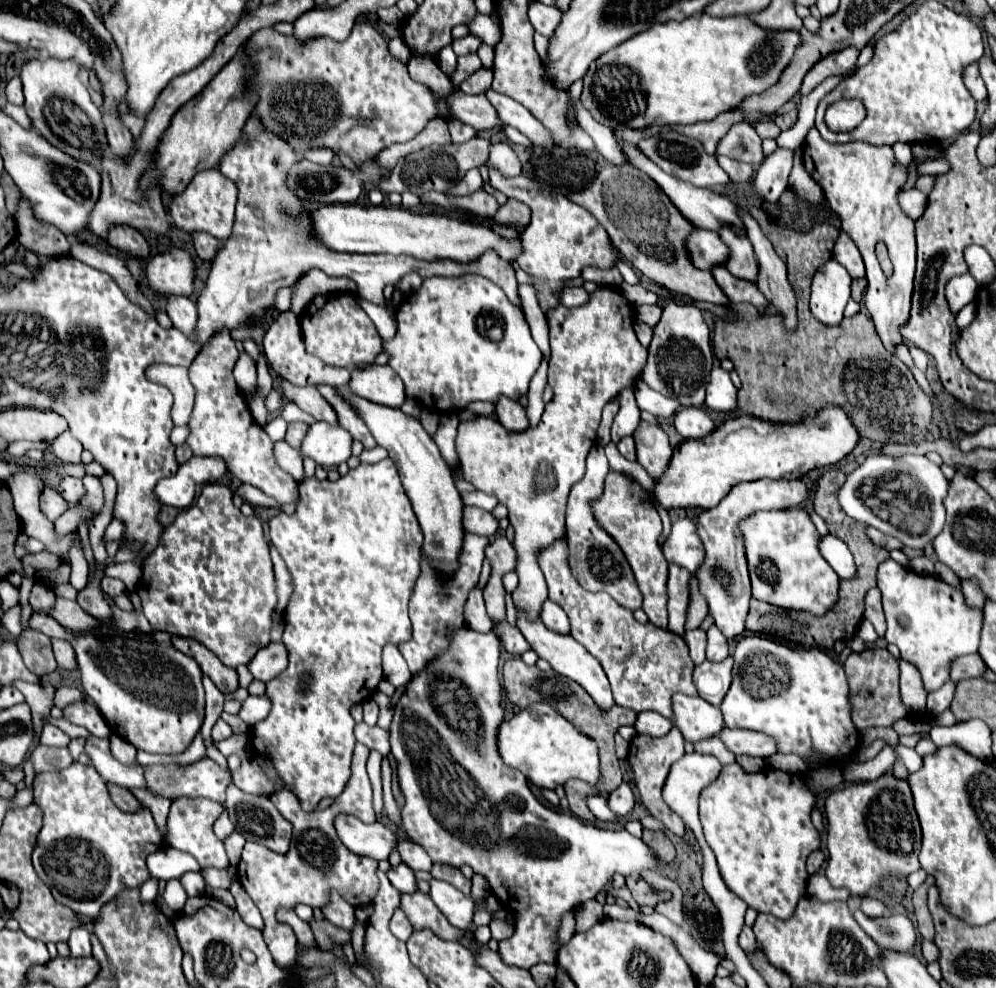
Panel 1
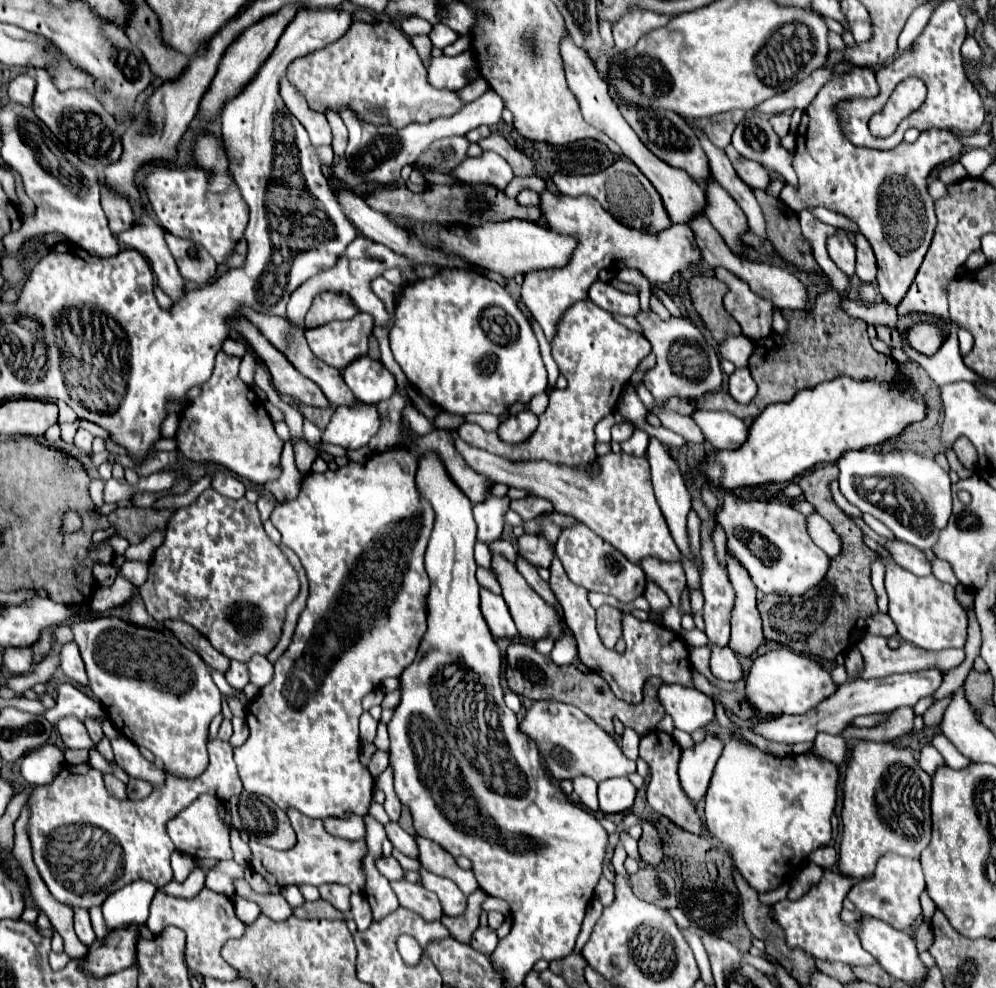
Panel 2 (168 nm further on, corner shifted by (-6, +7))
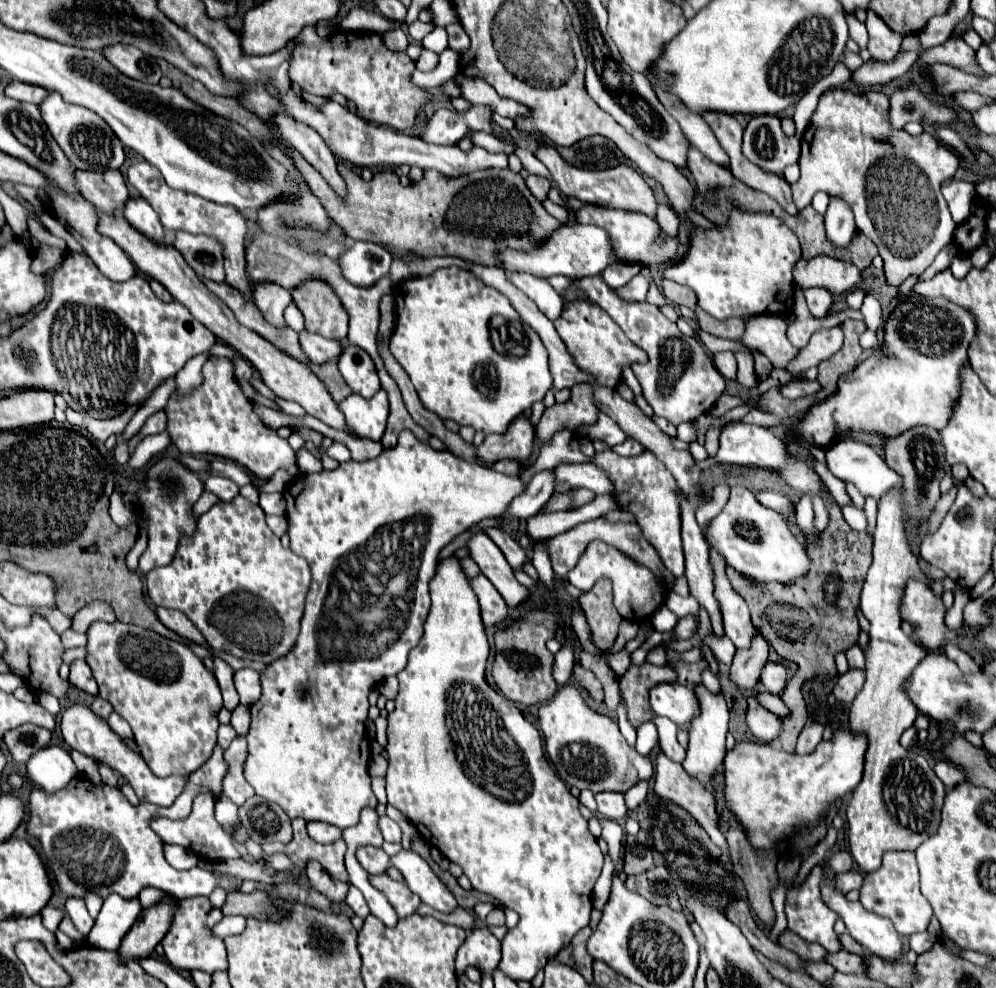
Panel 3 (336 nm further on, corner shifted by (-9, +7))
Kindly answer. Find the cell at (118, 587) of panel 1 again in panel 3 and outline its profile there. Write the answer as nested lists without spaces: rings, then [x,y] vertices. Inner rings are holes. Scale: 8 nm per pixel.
[[[160,458],[144,476],[146,490],[136,492],[140,500],[140,510],[148,518],[148,548],[140,556],[140,572],[150,572],[156,566],[166,566],[176,552],[180,538],[192,536],[196,532],[198,516],[194,516],[192,506],[204,492],[204,480],[186,468],[178,458]]]

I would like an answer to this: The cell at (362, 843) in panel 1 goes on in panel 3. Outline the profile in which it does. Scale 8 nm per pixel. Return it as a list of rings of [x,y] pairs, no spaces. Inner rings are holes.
[[[308,822],[308,834],[310,838],[314,838],[320,844],[330,844],[336,842],[340,838],[340,828],[332,826],[332,824],[320,824],[320,822]]]

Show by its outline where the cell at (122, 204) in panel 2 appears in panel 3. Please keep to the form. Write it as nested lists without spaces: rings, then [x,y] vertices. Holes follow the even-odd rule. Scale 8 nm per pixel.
[[[118,170],[106,172],[74,172],[78,192],[92,202],[94,206],[112,212],[116,208],[124,208],[128,196],[126,182]]]

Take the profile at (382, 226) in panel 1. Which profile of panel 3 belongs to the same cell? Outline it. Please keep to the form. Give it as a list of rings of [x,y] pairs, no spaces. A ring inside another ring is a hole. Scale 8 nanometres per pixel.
[[[564,224],[542,246],[532,248],[530,252],[504,250],[500,254],[500,258],[502,258],[502,264],[506,270],[528,272],[528,274],[538,276],[538,278],[562,274],[562,276],[568,276],[572,280],[578,280],[584,276],[598,276],[610,264],[618,262],[608,232],[604,232],[604,228],[600,228],[600,226],[590,226],[590,224]]]

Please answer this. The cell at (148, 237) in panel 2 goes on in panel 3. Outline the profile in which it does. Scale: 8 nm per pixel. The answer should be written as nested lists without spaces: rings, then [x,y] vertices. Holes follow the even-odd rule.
[[[128,198],[128,204],[124,204],[124,216],[142,234],[154,240],[164,240],[164,228],[154,208],[144,198]]]

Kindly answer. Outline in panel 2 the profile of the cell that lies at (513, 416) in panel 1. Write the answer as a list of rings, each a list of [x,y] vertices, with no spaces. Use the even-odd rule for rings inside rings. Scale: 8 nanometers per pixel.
[[[525,408],[517,416],[507,416],[499,424],[497,432],[499,432],[501,440],[505,440],[509,444],[517,444],[517,442],[527,440],[535,432],[535,428],[537,428],[537,416],[529,408]]]

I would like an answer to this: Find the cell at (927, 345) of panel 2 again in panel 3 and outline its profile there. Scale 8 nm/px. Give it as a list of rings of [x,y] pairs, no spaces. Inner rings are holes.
[[[908,296],[900,300],[894,308],[890,318],[884,324],[884,344],[866,358],[856,370],[848,372],[838,382],[838,392],[830,396],[826,402],[816,404],[806,418],[796,424],[794,436],[804,436],[806,440],[812,438],[816,446],[828,446],[836,436],[844,434],[846,430],[868,432],[874,436],[880,434],[884,438],[898,436],[908,428],[914,426],[932,426],[936,430],[944,428],[952,416],[952,404],[956,404],[956,396],[960,396],[960,372],[968,364],[968,348],[976,336],[976,322],[972,312],[944,300],[942,296],[928,298],[928,296]]]

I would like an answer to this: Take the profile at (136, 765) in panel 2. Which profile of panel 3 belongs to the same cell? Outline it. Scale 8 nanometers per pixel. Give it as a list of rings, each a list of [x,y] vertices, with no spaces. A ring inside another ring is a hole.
[[[82,704],[70,706],[62,714],[60,728],[62,728],[62,736],[70,744],[70,748],[94,758],[100,764],[110,766],[112,770],[118,770],[130,782],[130,786],[134,788],[136,796],[142,802],[152,802],[156,806],[170,806],[184,792],[184,784],[188,782],[188,778],[182,778],[182,776],[158,778],[158,776],[154,776],[152,770],[142,760],[142,756],[138,752],[134,752],[128,744],[124,744],[124,740],[108,726],[108,722],[100,720],[100,716],[96,716],[88,706],[82,706]]]

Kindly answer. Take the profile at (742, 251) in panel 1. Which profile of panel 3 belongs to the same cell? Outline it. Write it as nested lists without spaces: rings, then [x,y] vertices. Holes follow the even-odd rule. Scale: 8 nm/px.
[[[690,146],[688,150],[688,170],[692,178],[696,180],[696,188],[700,192],[708,192],[710,188],[726,188],[732,186],[732,172],[726,166],[714,164],[704,154],[698,152],[698,148]]]

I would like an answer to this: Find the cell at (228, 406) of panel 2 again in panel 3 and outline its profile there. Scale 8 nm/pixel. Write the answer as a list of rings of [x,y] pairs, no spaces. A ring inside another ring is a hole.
[[[210,358],[202,368],[204,382],[190,394],[172,394],[164,406],[168,424],[166,432],[182,454],[210,454],[238,462],[254,472],[256,478],[268,480],[276,470],[286,470],[290,476],[298,474],[296,456],[288,440],[280,438],[276,430],[264,426],[252,410],[252,402],[240,392],[234,378],[234,366],[228,358]]]

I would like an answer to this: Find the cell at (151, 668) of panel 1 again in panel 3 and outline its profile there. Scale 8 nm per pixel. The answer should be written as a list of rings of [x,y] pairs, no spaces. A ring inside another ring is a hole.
[[[94,622],[88,628],[86,648],[86,662],[100,686],[98,696],[108,700],[114,710],[132,726],[140,754],[156,776],[188,776],[212,756],[212,750],[216,746],[216,732],[220,726],[220,688],[212,672],[204,668],[202,660],[188,646],[132,624]]]

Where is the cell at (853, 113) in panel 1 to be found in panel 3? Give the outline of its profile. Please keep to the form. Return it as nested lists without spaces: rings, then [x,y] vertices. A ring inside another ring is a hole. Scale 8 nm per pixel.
[[[842,88],[826,90],[820,96],[812,122],[802,136],[802,156],[798,162],[802,174],[800,180],[792,184],[792,196],[798,210],[806,208],[812,196],[820,190],[828,196],[844,198],[852,206],[856,228],[878,246],[878,254],[884,258],[886,282],[890,286],[900,286],[908,276],[922,274],[956,230],[940,186],[956,174],[960,162],[958,156],[942,146],[932,134],[922,132],[918,136],[910,136],[908,132],[892,128],[888,110],[888,96],[882,92],[858,96]]]

